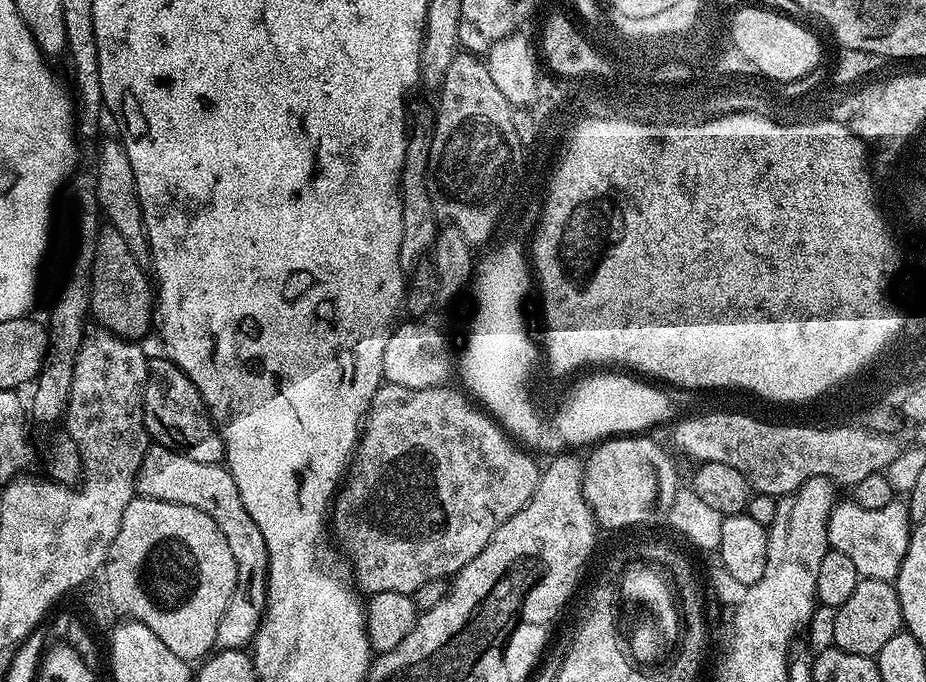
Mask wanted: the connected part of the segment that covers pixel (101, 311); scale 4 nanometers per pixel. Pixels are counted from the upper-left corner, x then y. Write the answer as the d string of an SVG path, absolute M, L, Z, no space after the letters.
M111 230L105 231L97 239L94 246L94 262L92 263L92 281L90 282L91 319L97 320L99 327L106 332L113 332L124 340L143 341L148 327L154 324L154 288L150 278L144 274L145 269L130 254L130 246L126 246L126 238Z

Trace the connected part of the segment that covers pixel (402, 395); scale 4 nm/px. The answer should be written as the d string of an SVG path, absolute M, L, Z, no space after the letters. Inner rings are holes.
M385 383L374 394L372 406L368 415L362 421L360 439L356 442L356 451L348 465L348 471L334 497L334 508L340 511L340 544L352 563L352 576L356 579L358 587L364 594L374 592L407 592L409 594L418 590L418 586L431 580L444 580L455 577L471 560L478 558L490 542L490 538L518 510L530 502L534 490L540 481L541 465L536 465L531 455L524 448L517 446L506 435L504 429L496 423L487 411L479 407L472 408L473 401L463 391L455 392L452 386L427 388L426 390L410 390L406 386Z

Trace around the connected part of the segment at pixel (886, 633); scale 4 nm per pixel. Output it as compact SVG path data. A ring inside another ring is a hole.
M861 578L858 586L854 586L854 594L850 594L850 599L835 609L833 616L836 617L832 620L831 643L850 654L873 658L880 653L882 646L886 646L886 642L890 642L890 638L894 638L896 632L901 631L904 622L895 583L887 580Z

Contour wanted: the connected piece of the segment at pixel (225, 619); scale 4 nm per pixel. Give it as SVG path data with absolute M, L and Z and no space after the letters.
M153 443L142 458L140 472L136 475L136 491L156 500L194 506L214 518L236 563L234 594L230 598L230 606L226 606L226 614L222 614L222 622L218 622L216 648L247 649L253 643L264 617L264 607L268 604L268 551L266 538L262 538L258 522L250 518L242 502L242 494L238 494L238 486L234 486L231 472L223 463L196 462L183 451Z

